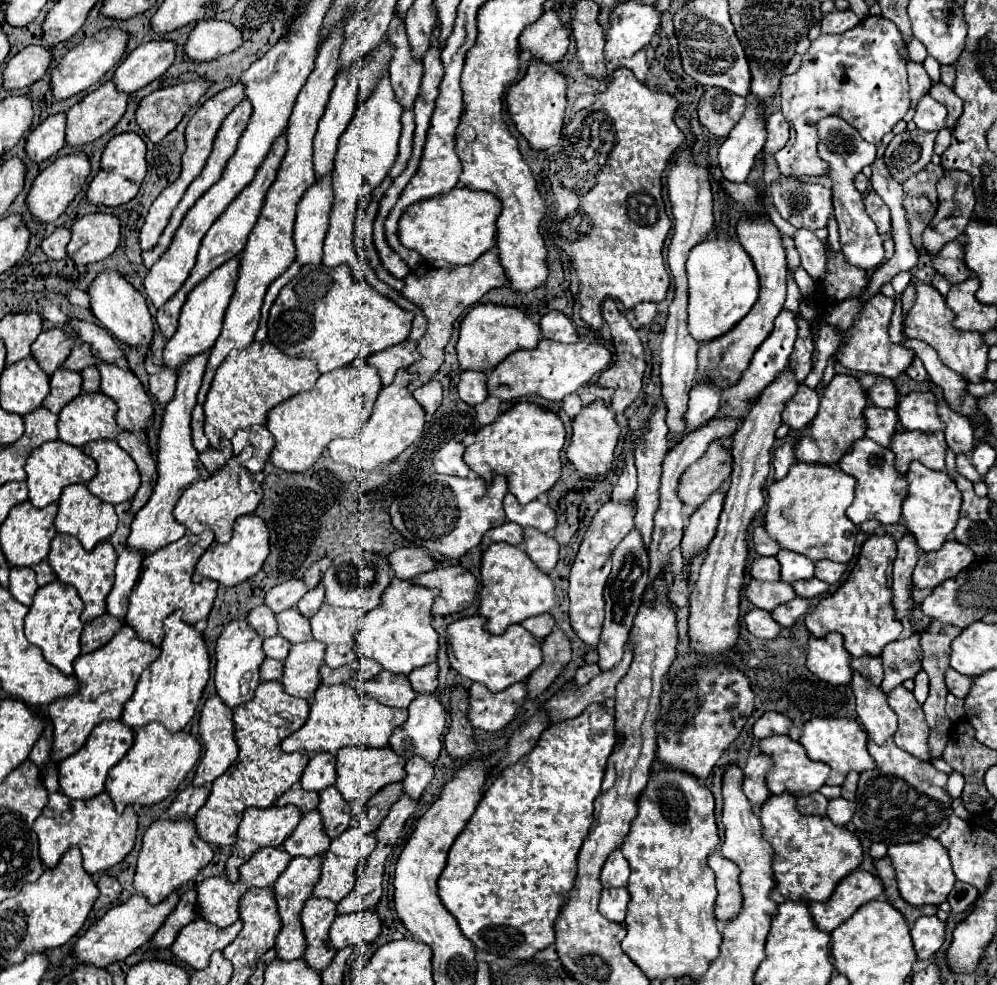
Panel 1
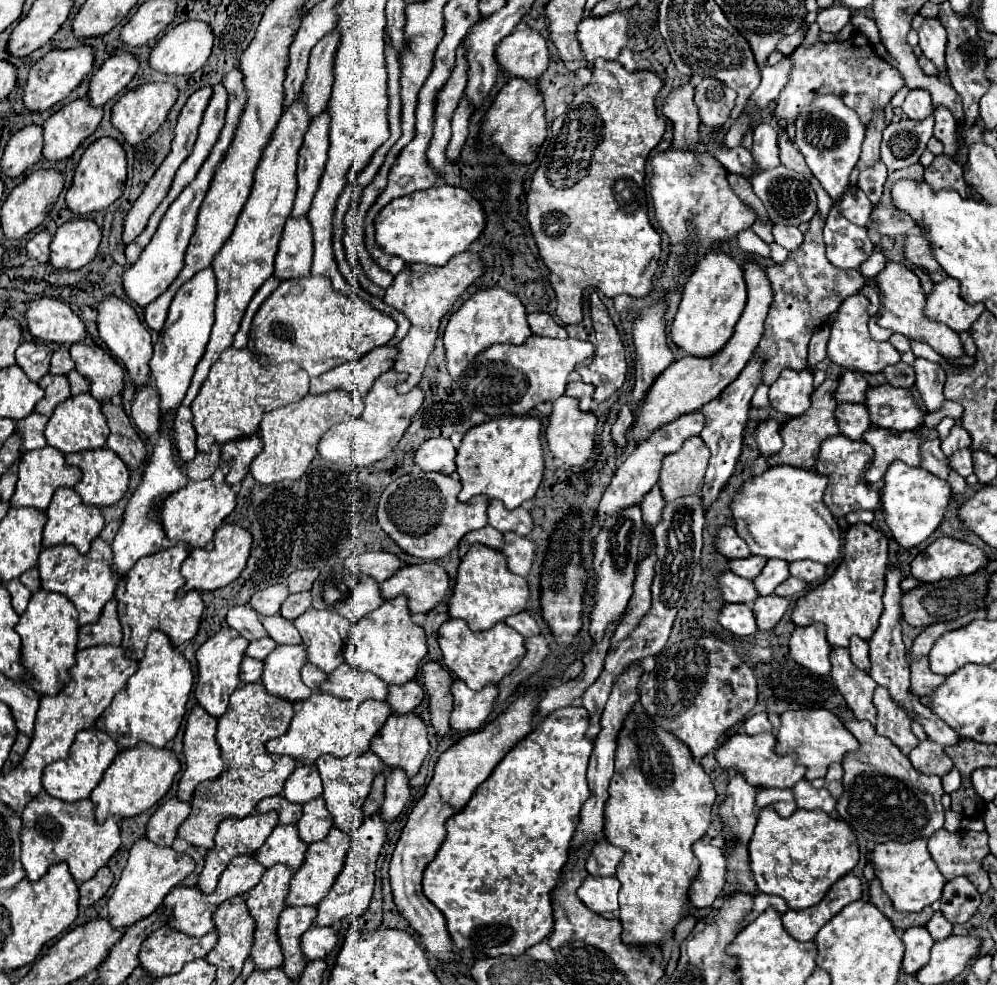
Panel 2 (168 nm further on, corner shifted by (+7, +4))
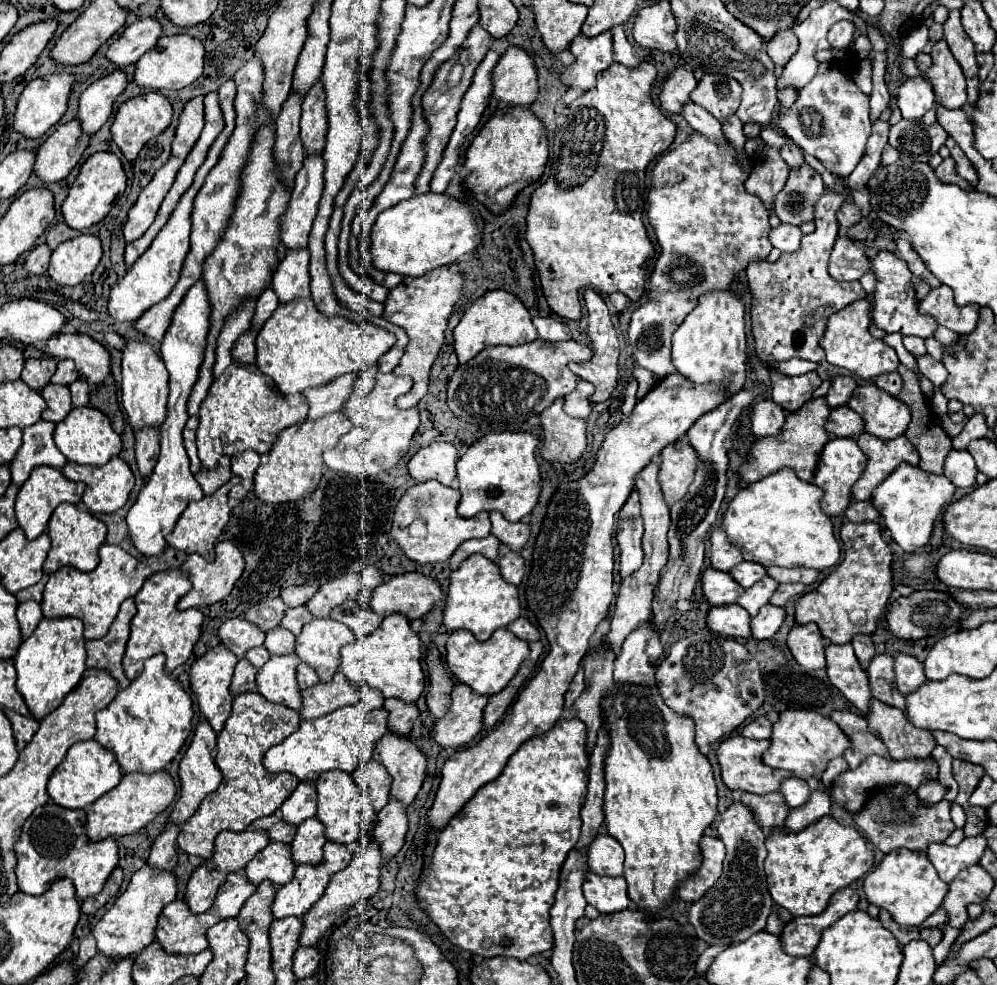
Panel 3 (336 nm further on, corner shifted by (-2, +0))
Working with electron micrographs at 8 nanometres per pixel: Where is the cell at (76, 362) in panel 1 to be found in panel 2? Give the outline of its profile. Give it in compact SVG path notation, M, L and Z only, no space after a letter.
M60 345L52 355L50 375L66 375L74 369L74 361L70 359L70 345Z

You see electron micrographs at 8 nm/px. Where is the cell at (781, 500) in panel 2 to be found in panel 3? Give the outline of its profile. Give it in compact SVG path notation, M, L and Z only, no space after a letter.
M781 469L777 473L771 473L763 477L757 483L751 483L743 487L733 501L729 503L725 515L723 515L723 529L731 545L739 547L743 553L743 559L755 561L763 567L779 565L779 567L811 567L811 569L829 569L839 561L841 549L833 535L831 519L821 511L819 501L823 497L823 491L813 485L805 483L795 477L793 469Z

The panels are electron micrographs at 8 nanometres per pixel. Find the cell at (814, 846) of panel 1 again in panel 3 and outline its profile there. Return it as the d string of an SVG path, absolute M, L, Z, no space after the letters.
M821 817L819 821L807 825L799 833L781 833L779 829L771 829L771 835L767 837L767 851L769 855L765 859L765 875L767 875L769 893L779 907L785 907L795 917L797 915L819 915L819 911L827 907L835 891L849 887L861 875L869 873L875 861L873 851L867 847L867 839L857 829L837 823L833 817Z

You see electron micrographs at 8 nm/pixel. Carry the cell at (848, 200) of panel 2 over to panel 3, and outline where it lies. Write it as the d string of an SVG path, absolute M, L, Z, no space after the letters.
M845 201L841 205L841 209L837 211L837 223L841 225L841 229L849 229L859 221L861 221L861 213L859 213L857 205L853 201Z

